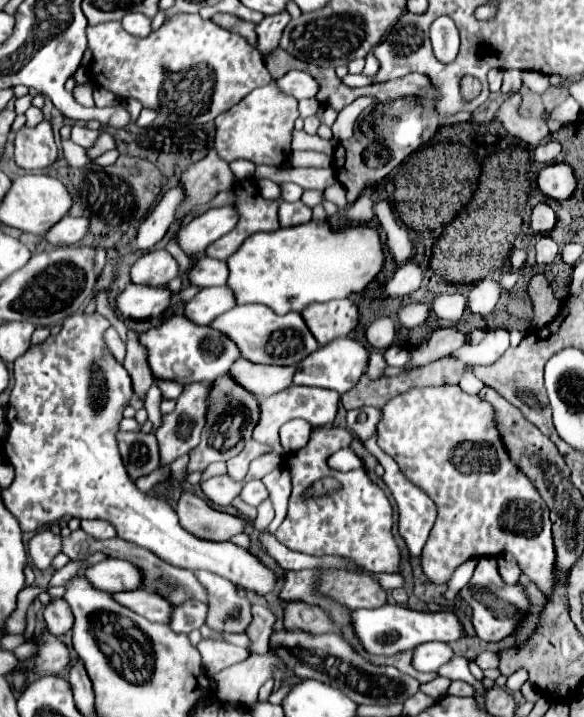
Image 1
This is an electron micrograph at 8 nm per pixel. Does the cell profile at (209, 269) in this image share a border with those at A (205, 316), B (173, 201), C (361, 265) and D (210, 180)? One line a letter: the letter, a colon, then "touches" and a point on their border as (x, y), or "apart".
A: touches (214, 285)
B: apart
C: touches (228, 272)
D: apart

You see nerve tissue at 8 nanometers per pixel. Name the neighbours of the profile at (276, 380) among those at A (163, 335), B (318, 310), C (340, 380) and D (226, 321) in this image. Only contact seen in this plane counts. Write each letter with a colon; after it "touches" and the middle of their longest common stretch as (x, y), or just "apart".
A: touches (232, 364)
B: apart
C: touches (294, 375)
D: touches (266, 363)

